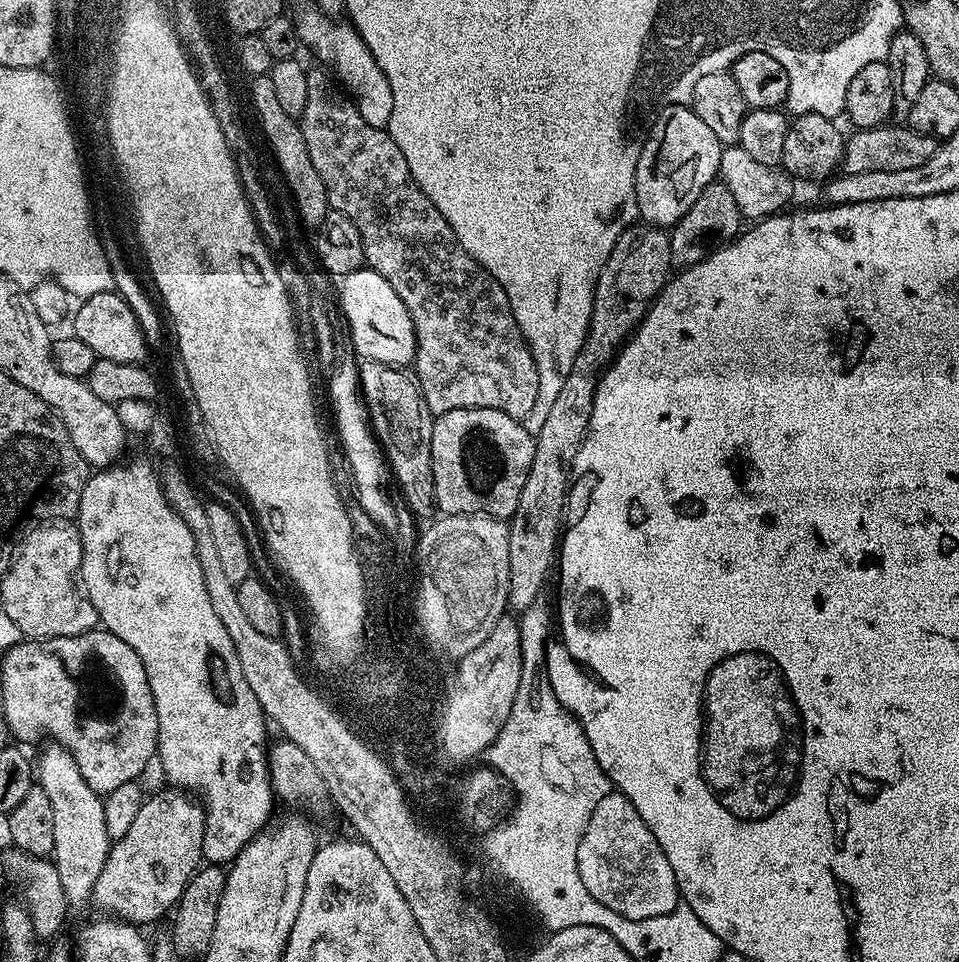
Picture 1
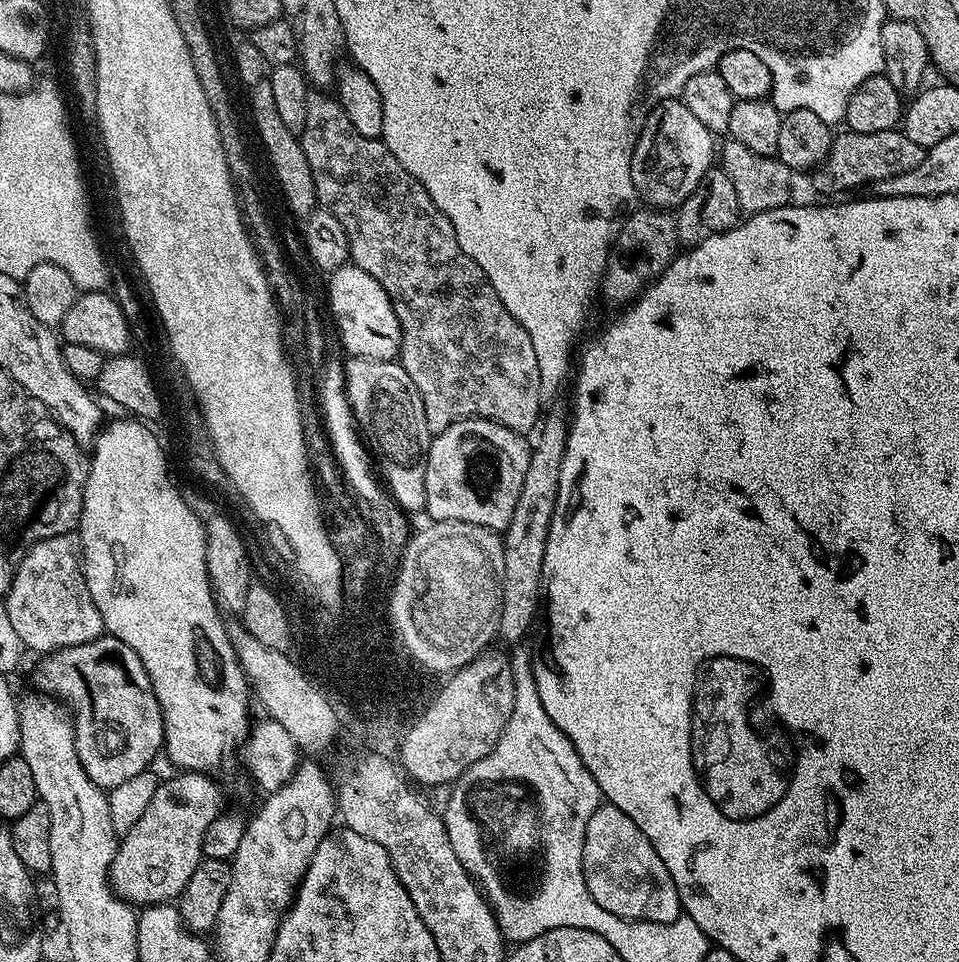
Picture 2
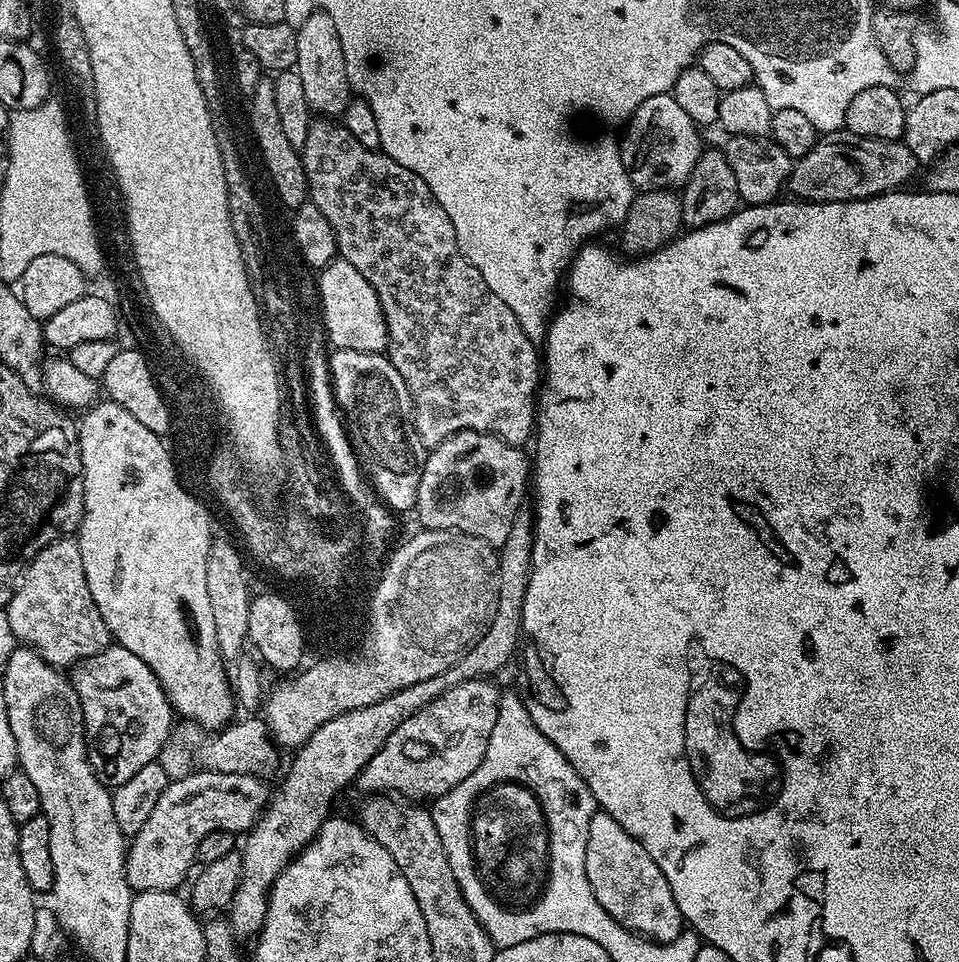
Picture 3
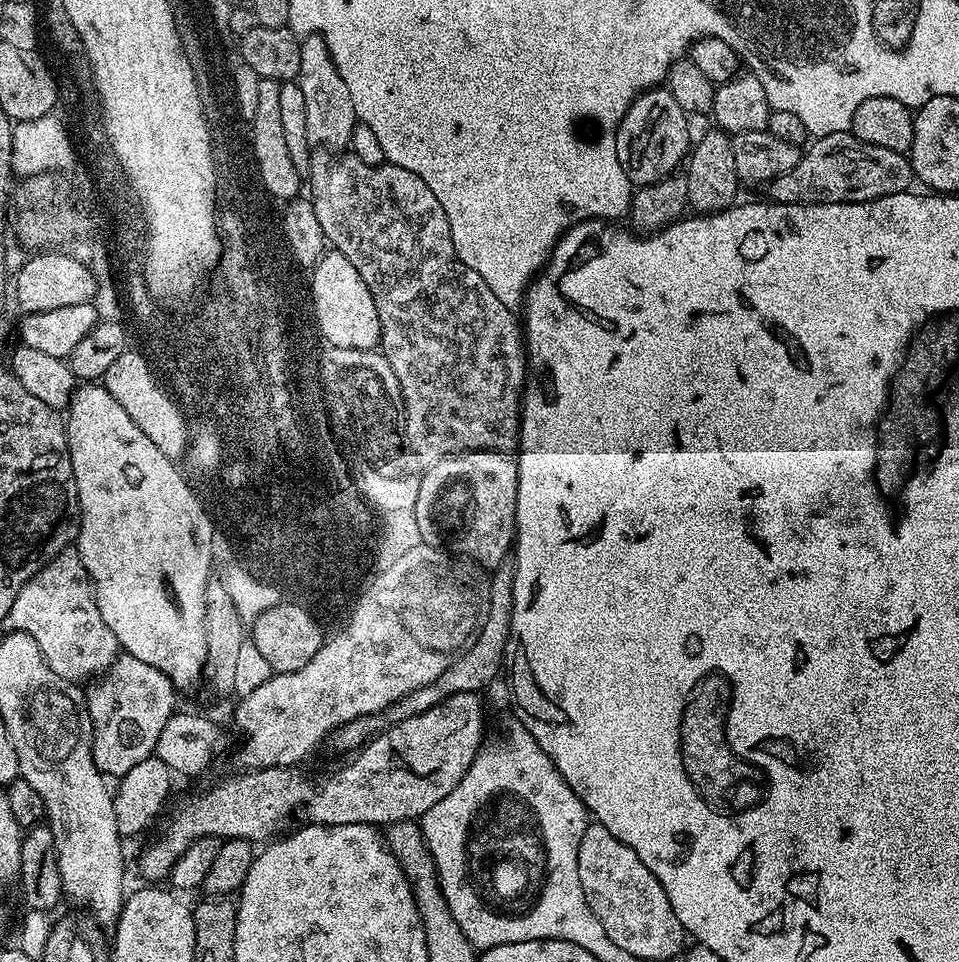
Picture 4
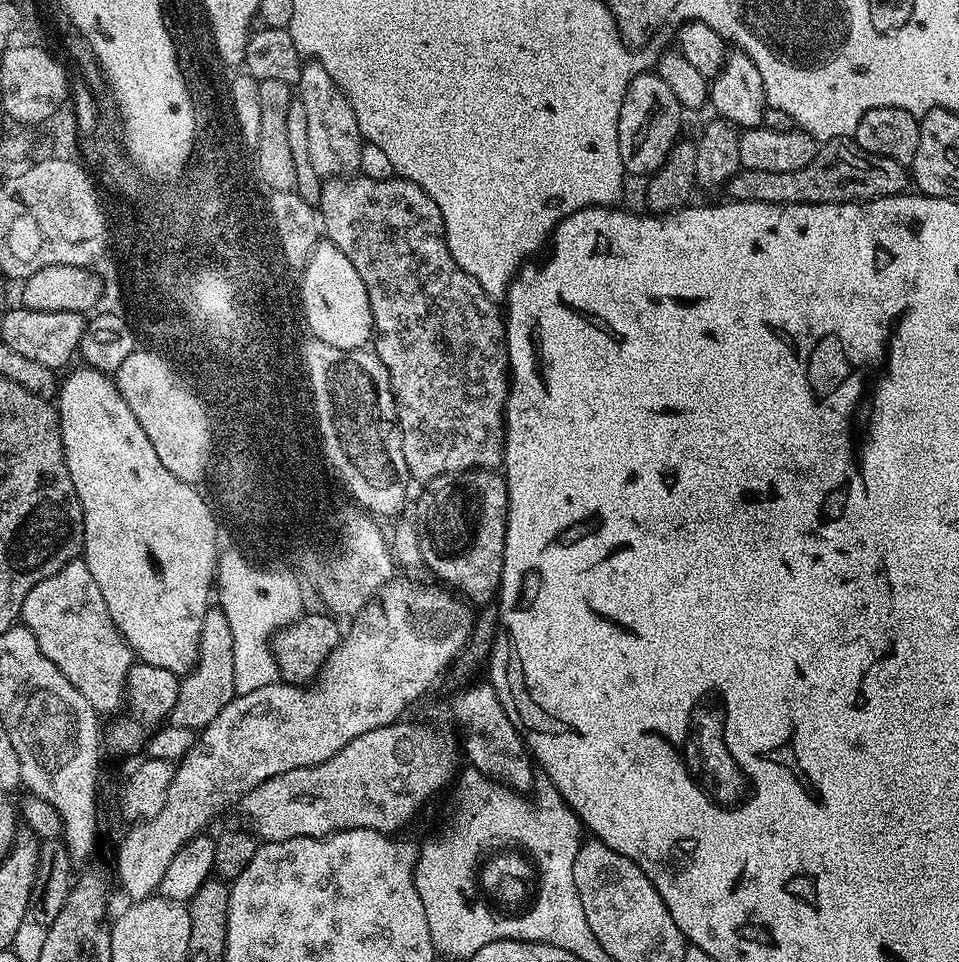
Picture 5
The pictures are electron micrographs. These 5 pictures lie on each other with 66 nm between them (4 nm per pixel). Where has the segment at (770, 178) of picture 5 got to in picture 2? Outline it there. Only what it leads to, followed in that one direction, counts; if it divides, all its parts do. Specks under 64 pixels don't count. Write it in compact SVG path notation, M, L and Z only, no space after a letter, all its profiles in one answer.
M891 128L890 130L878 130L878 134L858 134L857 132L849 132L847 130L841 131L842 134L836 134L832 137L832 145L830 146L829 154L821 163L819 167L815 169L814 175L816 175L816 188L820 192L848 192L844 194L852 194L855 188L865 186L871 186L882 182L886 178L894 178L894 174L906 174L906 170L914 170L914 166L918 166L924 161L925 149L918 146L918 142L910 142L910 138L906 138L906 134L902 130Z

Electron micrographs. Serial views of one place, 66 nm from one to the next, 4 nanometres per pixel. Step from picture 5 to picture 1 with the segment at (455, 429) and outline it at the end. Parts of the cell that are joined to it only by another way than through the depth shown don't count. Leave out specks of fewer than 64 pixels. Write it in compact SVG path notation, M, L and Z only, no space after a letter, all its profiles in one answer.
M320 66L309 71L306 110L298 123L302 138L306 138L306 154L310 154L310 162L314 162L314 170L318 170L326 186L329 209L348 218L359 230L367 267L394 286L394 294L402 298L414 322L414 375L433 417L450 410L489 408L502 410L502 414L510 414L515 420L527 421L538 398L538 366L534 366L532 350L510 310L506 290L462 250L450 222L442 218L438 206L414 182L410 166L406 166L406 158L398 150L398 142L385 129L370 126L358 114L355 99L345 95L341 85Z

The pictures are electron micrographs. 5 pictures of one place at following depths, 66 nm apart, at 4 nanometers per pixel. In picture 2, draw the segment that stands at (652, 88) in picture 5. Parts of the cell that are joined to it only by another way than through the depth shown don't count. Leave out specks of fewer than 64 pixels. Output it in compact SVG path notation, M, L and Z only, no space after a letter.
M683 99L664 100L661 104L655 105L644 117L644 128L636 138L634 154L632 155L632 181L636 187L637 197L645 205L659 208L661 210L679 209L690 194L698 186L698 182L708 173L709 168L714 164L714 148L712 152L712 140L714 134L690 114L690 110L684 104Z

